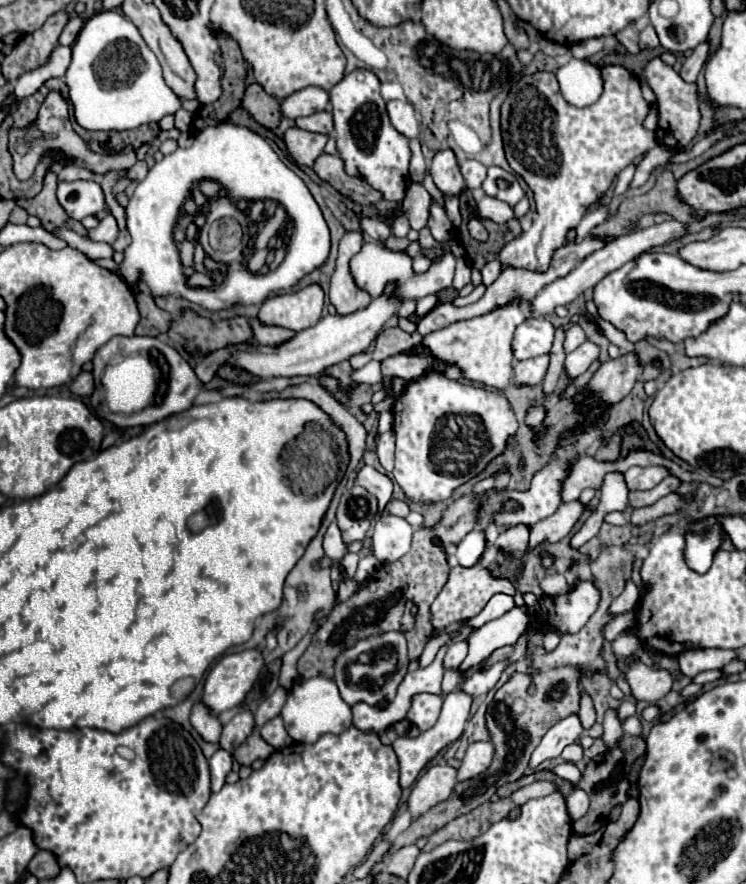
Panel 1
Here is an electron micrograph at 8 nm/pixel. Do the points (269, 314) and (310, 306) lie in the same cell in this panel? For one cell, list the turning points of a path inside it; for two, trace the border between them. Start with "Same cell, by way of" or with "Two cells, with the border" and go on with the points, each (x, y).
Same cell, by way of (290, 306)

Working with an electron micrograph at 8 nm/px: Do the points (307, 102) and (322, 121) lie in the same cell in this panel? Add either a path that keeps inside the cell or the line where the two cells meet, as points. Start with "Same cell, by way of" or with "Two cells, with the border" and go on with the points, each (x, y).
Two cells, with the border (296, 120), (300, 117), (311, 116), (311, 114), (315, 114), (315, 112), (329, 110)

